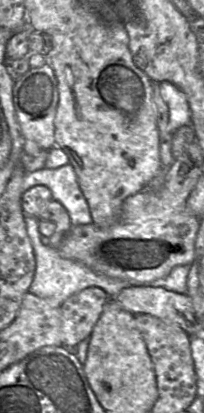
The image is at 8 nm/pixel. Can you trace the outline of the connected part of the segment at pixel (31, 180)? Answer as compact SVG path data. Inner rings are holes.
M71 164L25 172L21 185L22 194L37 185L46 186L51 191L52 198L66 209L72 226L92 223L88 203Z

